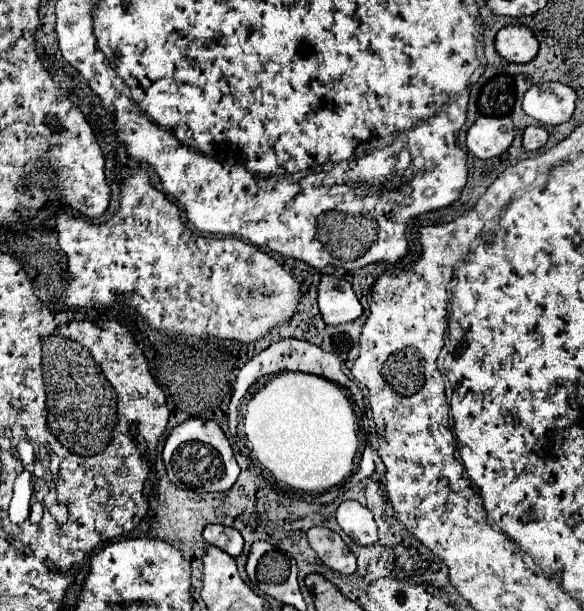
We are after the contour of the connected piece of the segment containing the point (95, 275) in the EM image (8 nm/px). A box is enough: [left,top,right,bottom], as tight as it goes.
[56,170,300,344]

